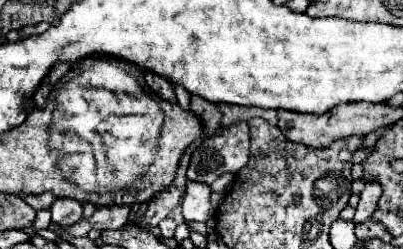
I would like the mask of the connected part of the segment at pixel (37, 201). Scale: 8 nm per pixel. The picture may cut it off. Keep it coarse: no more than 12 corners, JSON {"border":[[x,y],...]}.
{"border":[[51,193],[17,195],[35,211],[49,209],[57,199]]}

